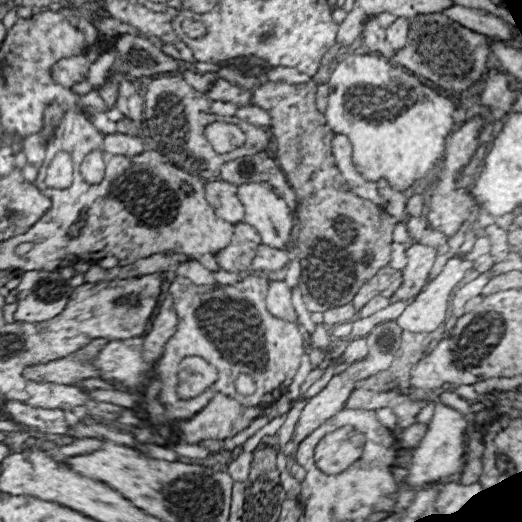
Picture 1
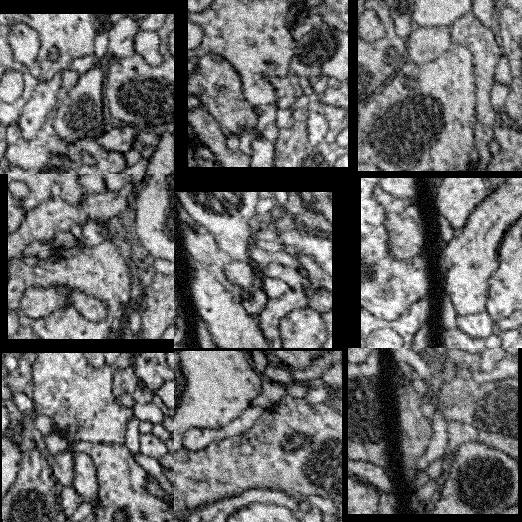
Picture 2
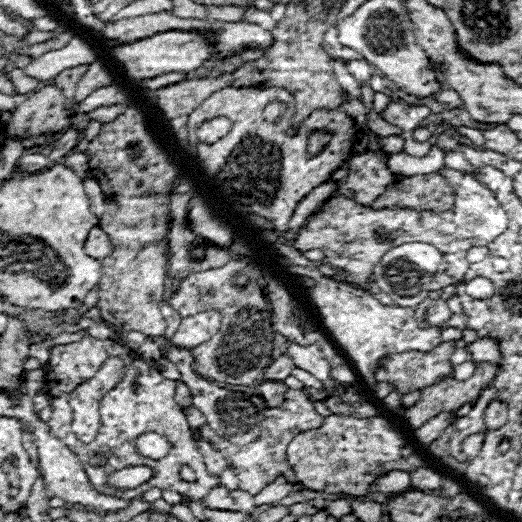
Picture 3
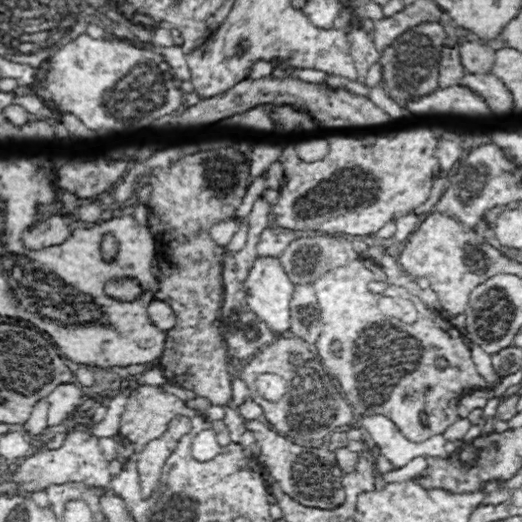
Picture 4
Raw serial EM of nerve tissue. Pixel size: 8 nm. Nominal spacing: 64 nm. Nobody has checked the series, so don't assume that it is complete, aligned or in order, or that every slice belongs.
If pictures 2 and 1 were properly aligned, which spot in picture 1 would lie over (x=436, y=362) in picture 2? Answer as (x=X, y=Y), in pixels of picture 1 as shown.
(x=288, y=425)

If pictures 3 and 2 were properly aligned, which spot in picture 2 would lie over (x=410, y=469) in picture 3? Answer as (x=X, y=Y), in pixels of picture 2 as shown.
(x=69, y=456)

